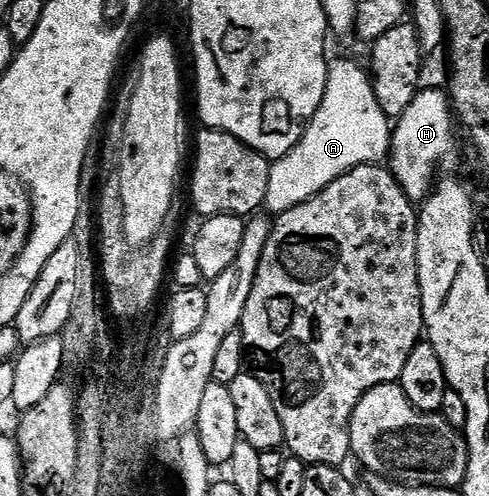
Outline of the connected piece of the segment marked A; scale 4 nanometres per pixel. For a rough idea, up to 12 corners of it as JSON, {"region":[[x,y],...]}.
{"region":[[346,57],[300,143],[271,164],[287,213],[389,158],[392,121]]}

